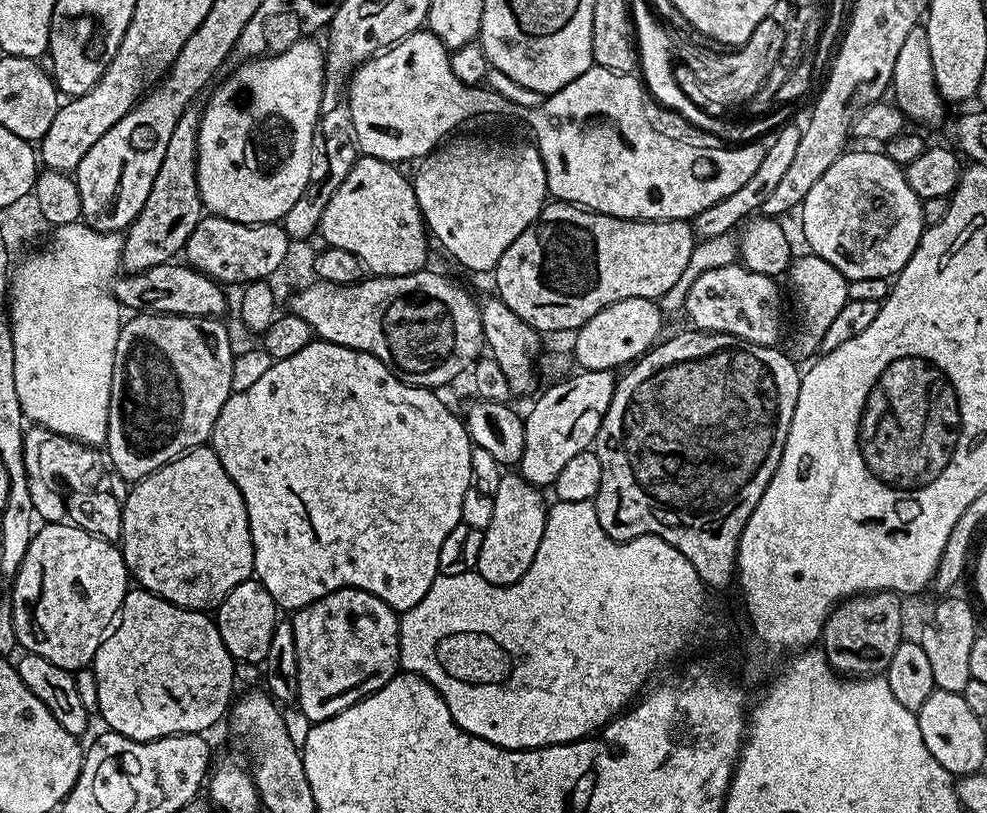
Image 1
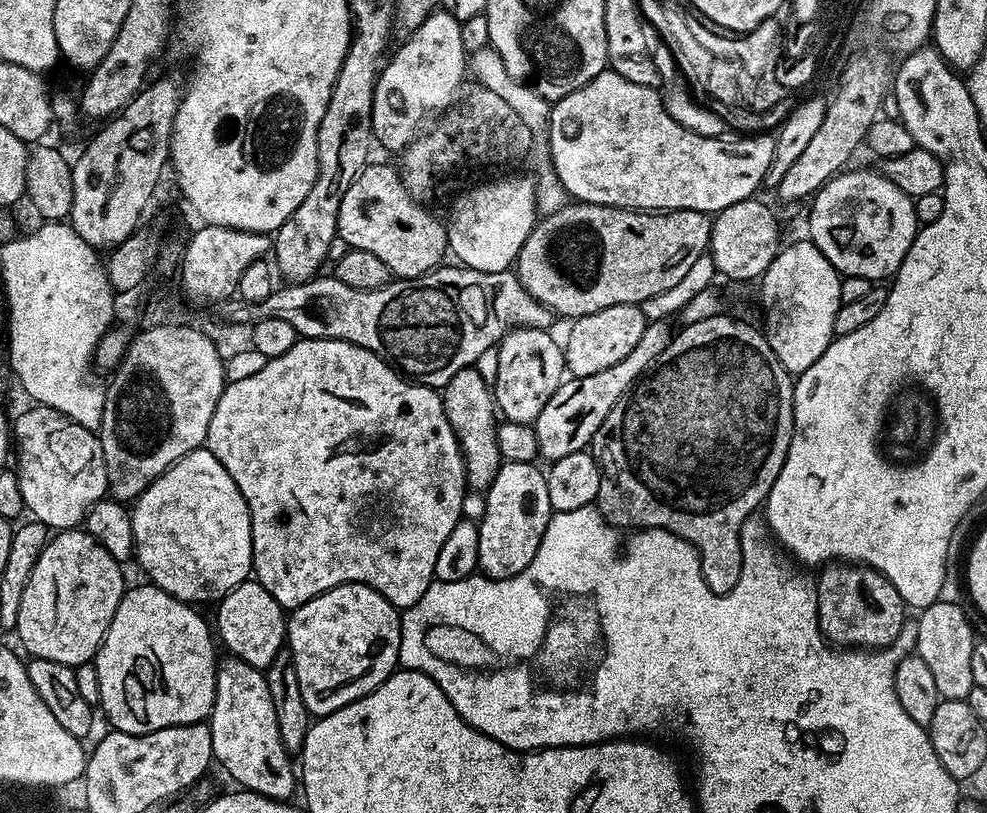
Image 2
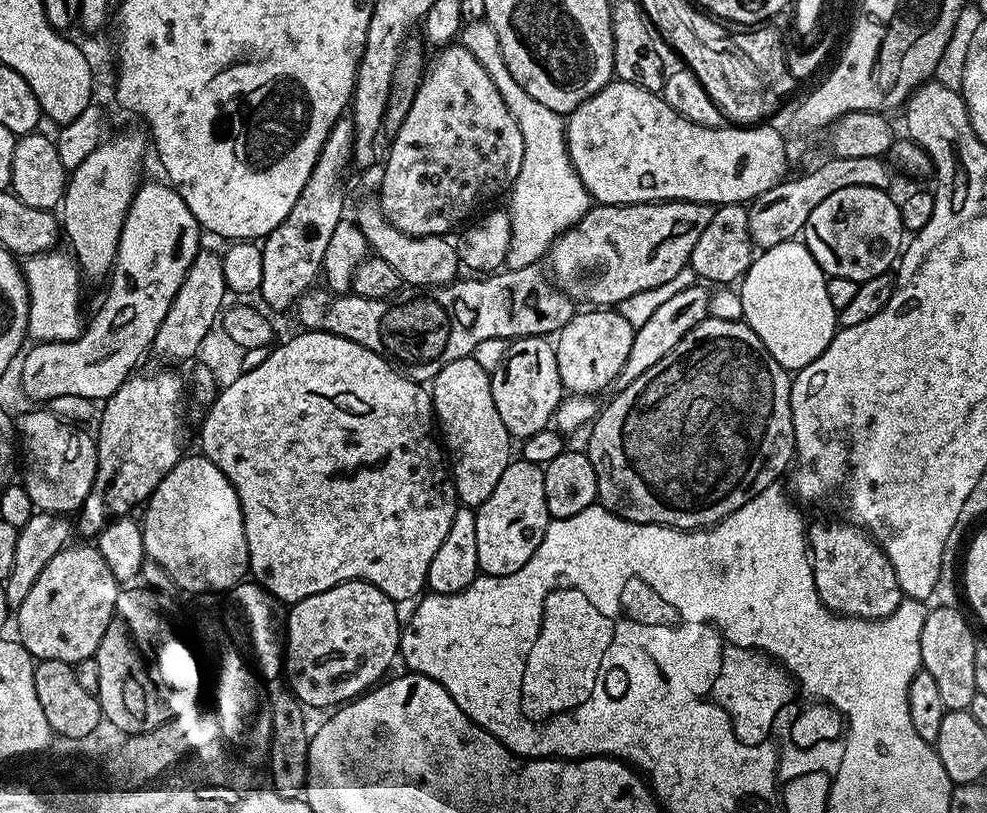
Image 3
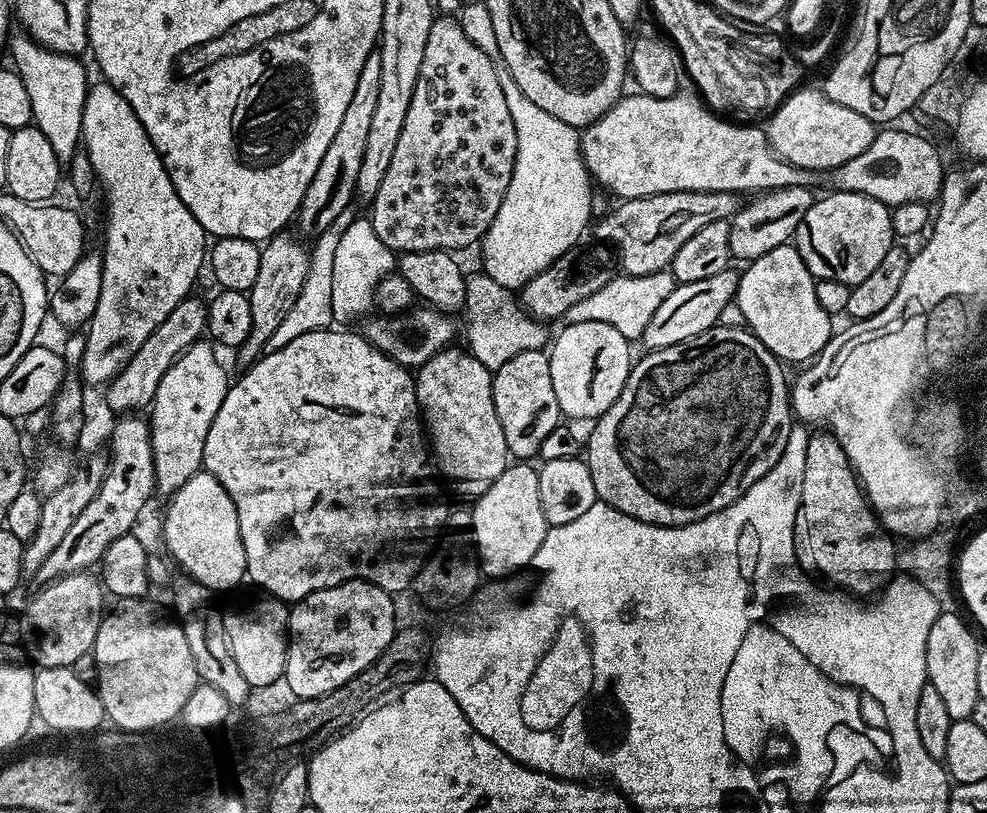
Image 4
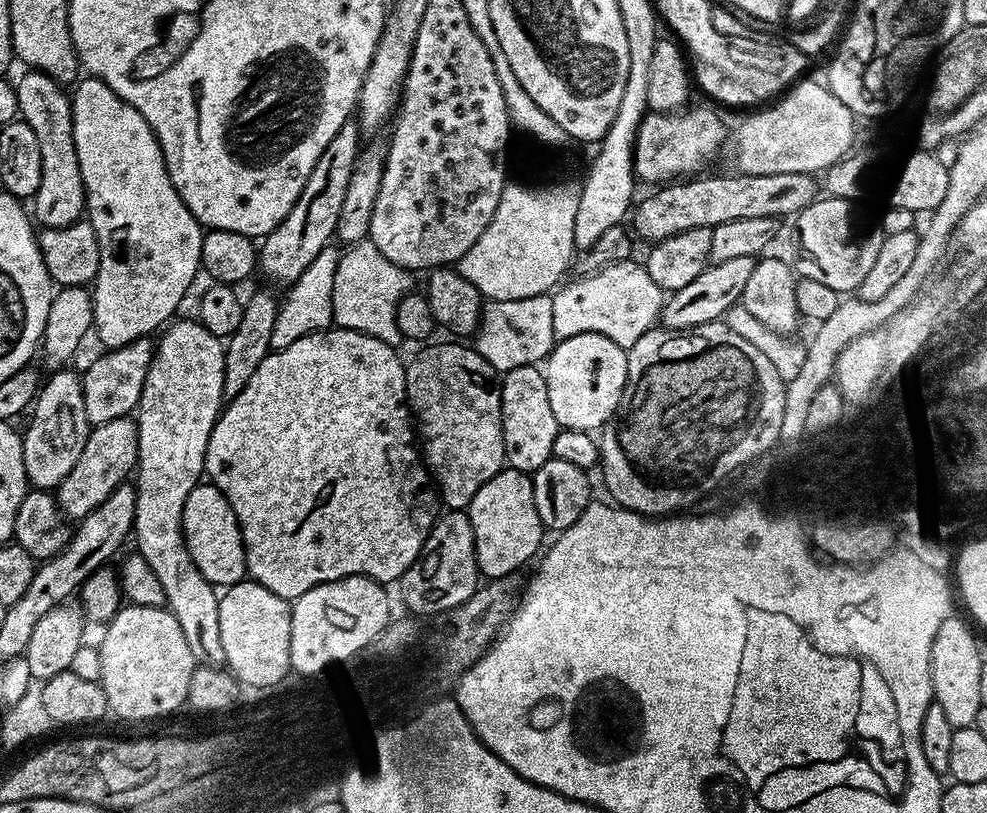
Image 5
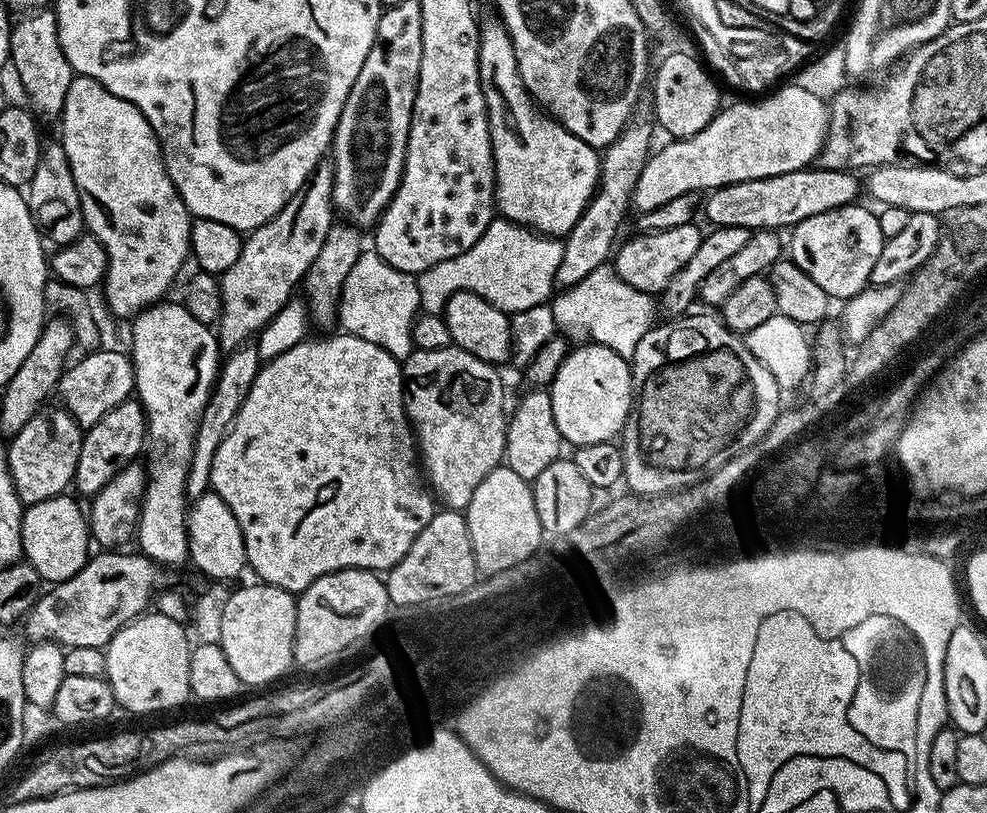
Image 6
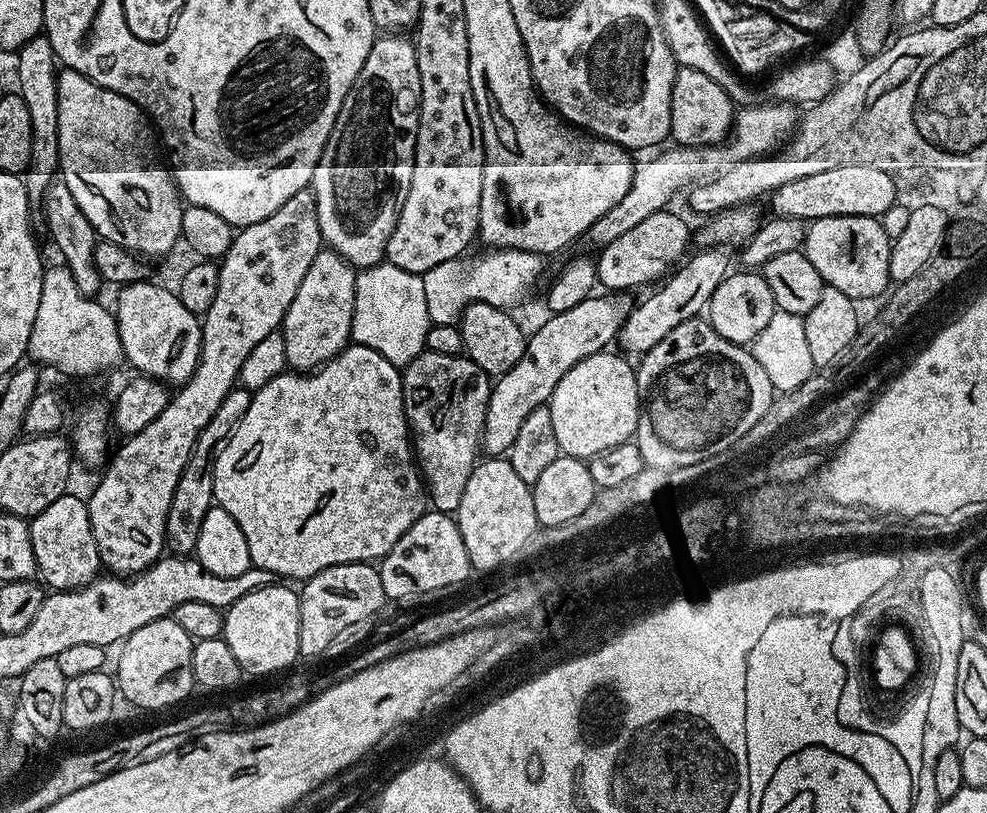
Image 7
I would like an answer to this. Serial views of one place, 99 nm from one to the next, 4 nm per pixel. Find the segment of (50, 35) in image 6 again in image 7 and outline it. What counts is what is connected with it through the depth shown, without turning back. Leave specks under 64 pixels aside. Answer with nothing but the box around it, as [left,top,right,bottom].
[18,34,60,209]

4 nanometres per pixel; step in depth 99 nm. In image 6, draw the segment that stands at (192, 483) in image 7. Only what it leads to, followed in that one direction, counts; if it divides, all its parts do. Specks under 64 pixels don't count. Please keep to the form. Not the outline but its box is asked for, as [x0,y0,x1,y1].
[186,343,262,498]

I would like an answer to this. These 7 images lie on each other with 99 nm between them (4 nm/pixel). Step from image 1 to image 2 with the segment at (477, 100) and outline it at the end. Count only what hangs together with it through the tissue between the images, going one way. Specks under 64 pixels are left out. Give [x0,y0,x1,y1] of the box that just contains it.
[372,10,466,153]

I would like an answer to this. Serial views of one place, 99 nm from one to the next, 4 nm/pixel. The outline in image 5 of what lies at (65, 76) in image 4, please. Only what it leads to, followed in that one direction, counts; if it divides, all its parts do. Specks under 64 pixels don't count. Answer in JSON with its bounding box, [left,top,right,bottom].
[15,70,86,228]

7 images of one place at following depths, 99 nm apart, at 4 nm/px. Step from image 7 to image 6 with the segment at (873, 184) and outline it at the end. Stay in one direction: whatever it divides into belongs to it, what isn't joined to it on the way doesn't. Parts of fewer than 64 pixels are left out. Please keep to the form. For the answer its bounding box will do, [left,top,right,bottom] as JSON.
[702,166,862,230]

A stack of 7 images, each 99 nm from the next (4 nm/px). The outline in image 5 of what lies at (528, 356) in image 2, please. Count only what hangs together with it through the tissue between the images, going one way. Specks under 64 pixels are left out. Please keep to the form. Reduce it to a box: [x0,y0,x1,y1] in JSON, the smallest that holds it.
[500,366,559,473]

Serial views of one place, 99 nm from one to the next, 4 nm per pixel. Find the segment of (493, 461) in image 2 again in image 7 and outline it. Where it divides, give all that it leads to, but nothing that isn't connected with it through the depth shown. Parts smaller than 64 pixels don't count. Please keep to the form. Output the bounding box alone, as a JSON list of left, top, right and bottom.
[402,350,493,514]

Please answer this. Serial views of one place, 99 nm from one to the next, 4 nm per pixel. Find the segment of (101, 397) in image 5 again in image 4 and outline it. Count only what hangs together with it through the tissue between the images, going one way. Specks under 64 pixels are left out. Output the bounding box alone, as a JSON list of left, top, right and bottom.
[104,298,208,414]

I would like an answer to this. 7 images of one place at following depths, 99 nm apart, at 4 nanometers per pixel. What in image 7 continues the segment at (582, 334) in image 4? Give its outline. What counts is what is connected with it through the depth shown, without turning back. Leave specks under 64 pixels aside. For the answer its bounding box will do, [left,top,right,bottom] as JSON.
[547,350,640,458]

